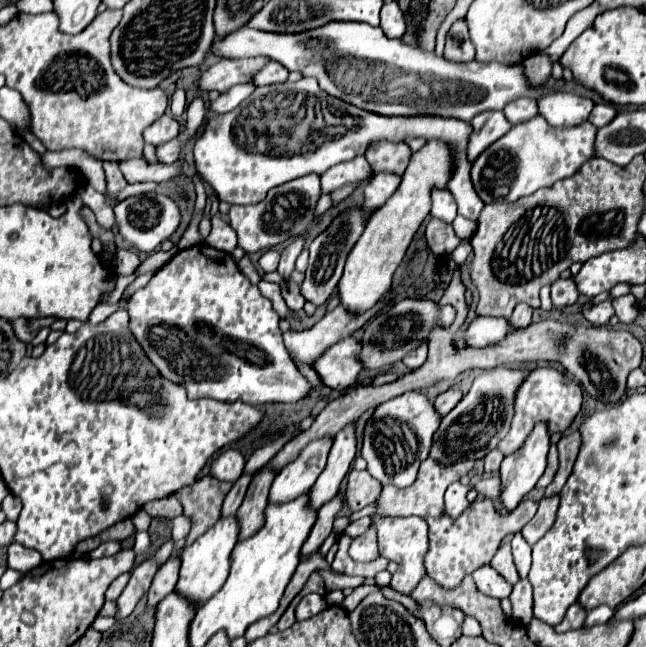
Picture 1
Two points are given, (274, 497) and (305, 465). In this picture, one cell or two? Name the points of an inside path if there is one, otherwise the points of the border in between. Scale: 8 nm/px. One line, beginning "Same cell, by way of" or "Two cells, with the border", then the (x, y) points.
Same cell, by way of (289, 480)

